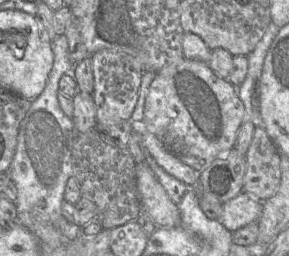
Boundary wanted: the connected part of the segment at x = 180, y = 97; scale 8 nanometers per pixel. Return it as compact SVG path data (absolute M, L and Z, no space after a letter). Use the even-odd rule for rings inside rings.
M184 59L157 72L145 100L143 129L154 134L171 154L196 172L206 169L219 155L233 148L237 132L245 120L244 104L234 90L234 85L218 77L208 63Z

